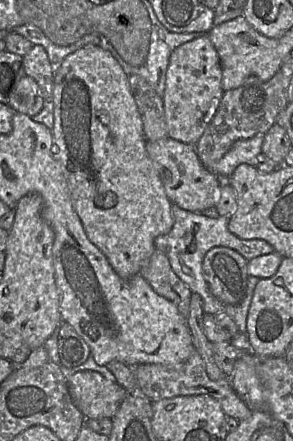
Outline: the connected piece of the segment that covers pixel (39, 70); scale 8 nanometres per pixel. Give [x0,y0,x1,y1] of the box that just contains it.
[23,45,54,103]

